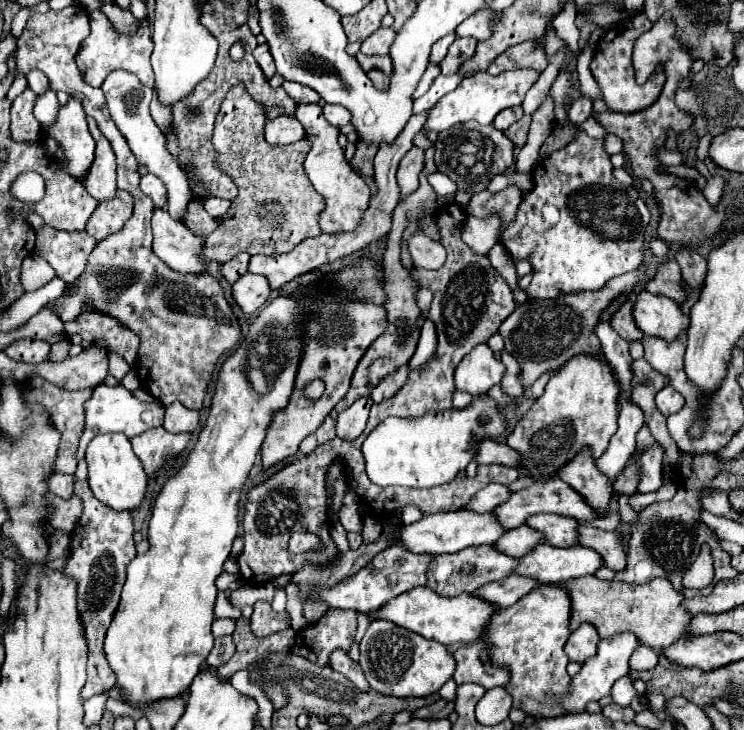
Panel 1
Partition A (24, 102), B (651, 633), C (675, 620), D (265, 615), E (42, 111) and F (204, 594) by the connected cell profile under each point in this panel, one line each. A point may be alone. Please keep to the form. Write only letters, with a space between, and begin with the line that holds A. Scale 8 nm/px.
A
B C
D
E
F

